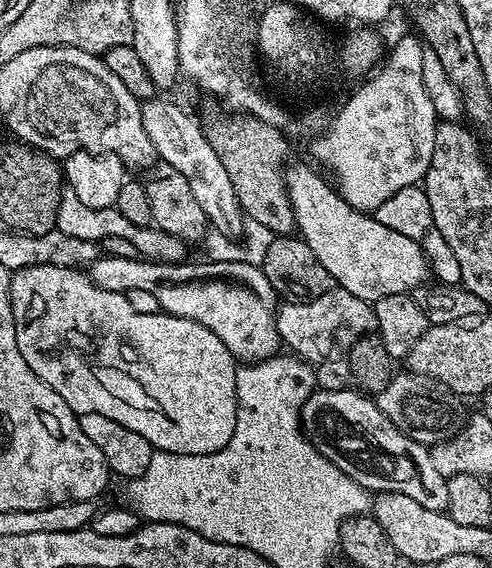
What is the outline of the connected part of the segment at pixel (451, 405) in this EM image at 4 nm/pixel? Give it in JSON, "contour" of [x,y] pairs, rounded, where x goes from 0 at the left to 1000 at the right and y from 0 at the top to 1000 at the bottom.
{"contour":[[[833,653],[805,655],[791,681],[766,694],[770,722],[823,766],[864,785],[894,783],[925,768],[945,746],[941,713],[931,692],[909,678]]]}

